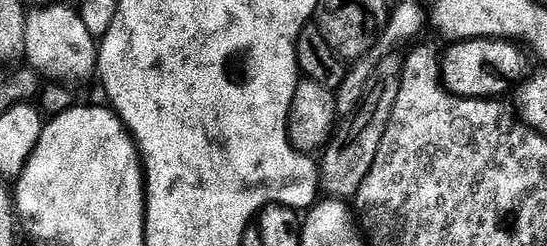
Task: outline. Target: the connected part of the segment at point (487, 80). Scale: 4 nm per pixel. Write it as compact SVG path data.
M479 37L472 41L456 41L454 44L448 45L447 51L441 54L441 82L447 87L451 94L456 94L458 98L477 98L480 100L491 100L495 94L503 94L507 89L510 91L512 87L528 77L527 58L514 48L514 43L507 42L489 42L486 37Z

